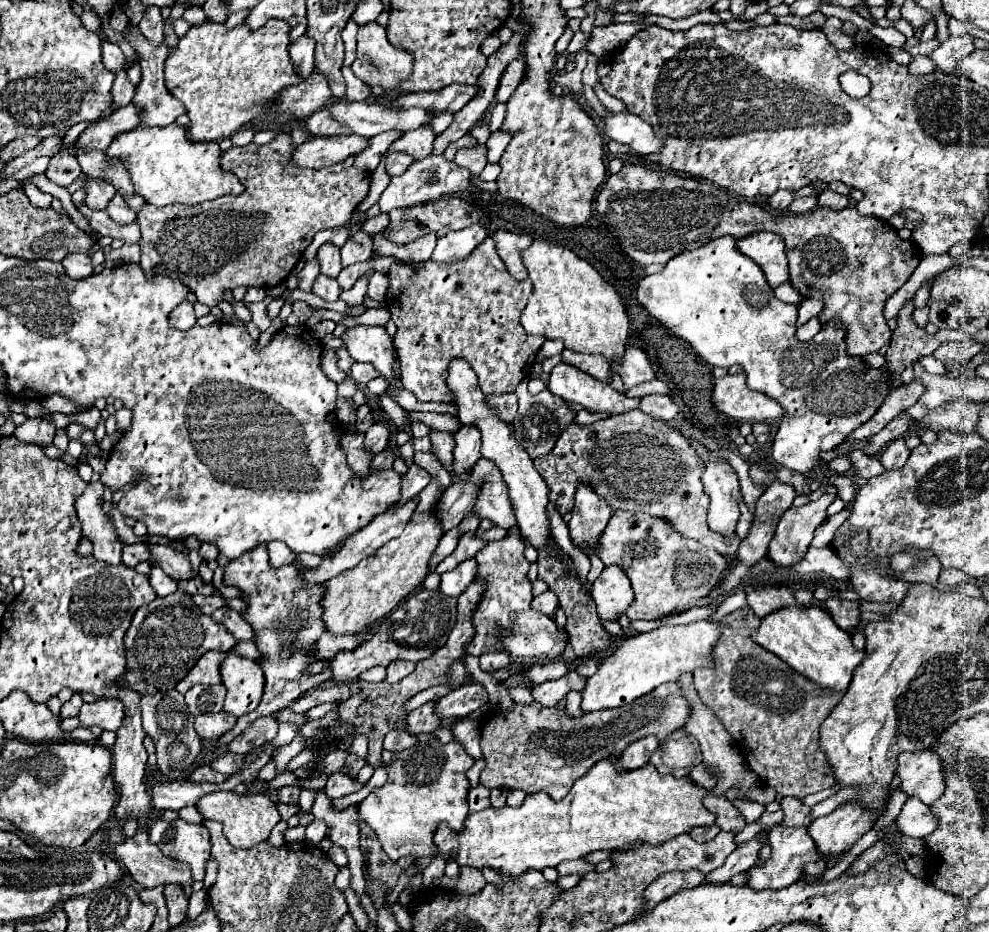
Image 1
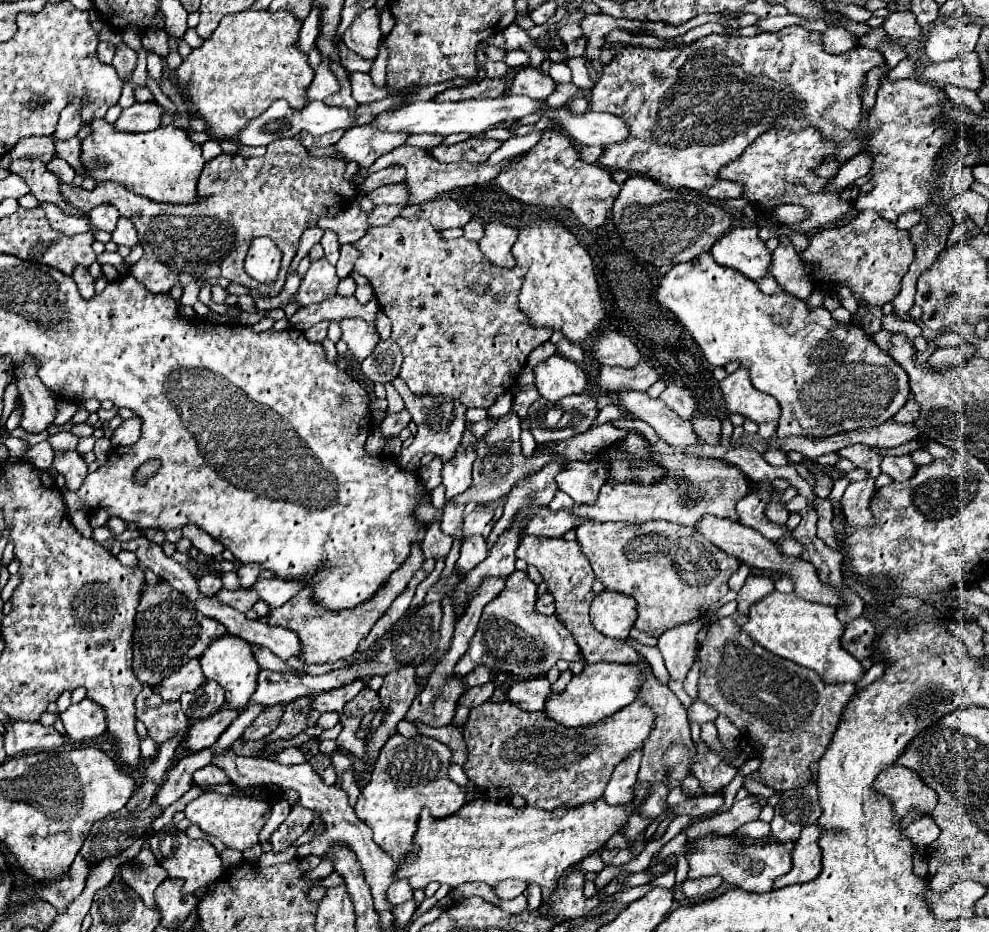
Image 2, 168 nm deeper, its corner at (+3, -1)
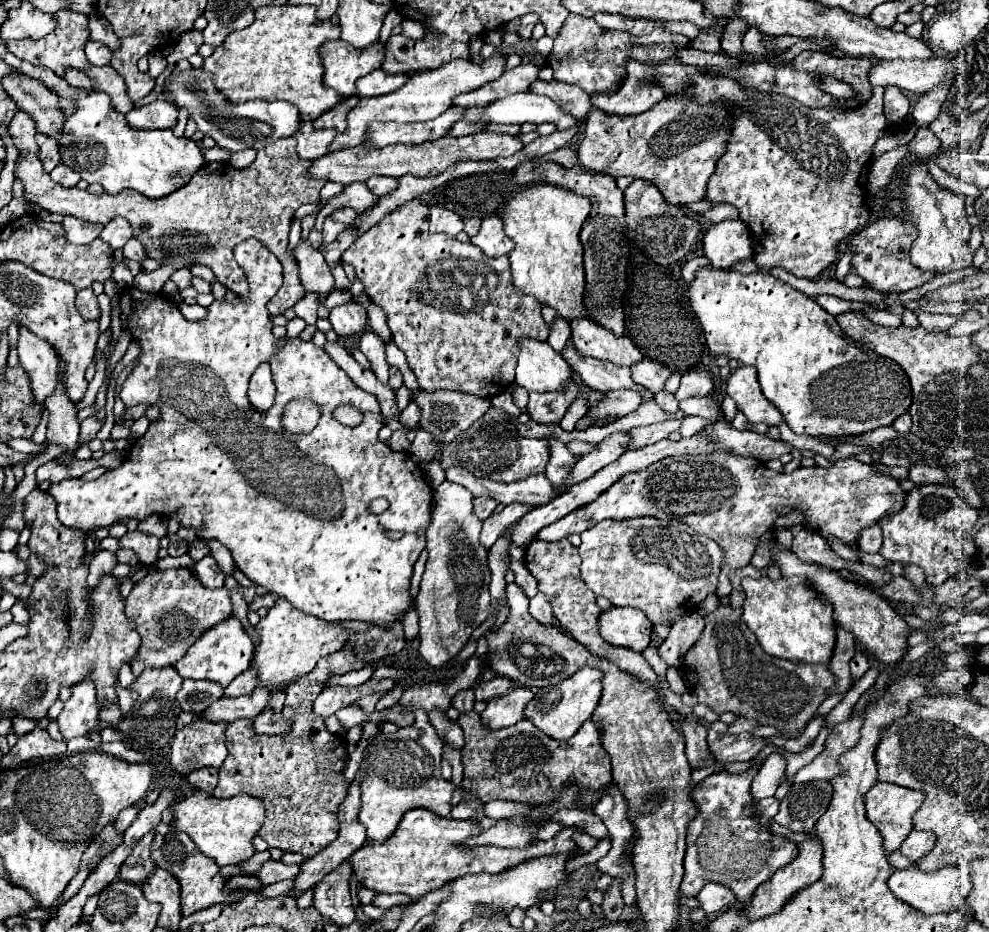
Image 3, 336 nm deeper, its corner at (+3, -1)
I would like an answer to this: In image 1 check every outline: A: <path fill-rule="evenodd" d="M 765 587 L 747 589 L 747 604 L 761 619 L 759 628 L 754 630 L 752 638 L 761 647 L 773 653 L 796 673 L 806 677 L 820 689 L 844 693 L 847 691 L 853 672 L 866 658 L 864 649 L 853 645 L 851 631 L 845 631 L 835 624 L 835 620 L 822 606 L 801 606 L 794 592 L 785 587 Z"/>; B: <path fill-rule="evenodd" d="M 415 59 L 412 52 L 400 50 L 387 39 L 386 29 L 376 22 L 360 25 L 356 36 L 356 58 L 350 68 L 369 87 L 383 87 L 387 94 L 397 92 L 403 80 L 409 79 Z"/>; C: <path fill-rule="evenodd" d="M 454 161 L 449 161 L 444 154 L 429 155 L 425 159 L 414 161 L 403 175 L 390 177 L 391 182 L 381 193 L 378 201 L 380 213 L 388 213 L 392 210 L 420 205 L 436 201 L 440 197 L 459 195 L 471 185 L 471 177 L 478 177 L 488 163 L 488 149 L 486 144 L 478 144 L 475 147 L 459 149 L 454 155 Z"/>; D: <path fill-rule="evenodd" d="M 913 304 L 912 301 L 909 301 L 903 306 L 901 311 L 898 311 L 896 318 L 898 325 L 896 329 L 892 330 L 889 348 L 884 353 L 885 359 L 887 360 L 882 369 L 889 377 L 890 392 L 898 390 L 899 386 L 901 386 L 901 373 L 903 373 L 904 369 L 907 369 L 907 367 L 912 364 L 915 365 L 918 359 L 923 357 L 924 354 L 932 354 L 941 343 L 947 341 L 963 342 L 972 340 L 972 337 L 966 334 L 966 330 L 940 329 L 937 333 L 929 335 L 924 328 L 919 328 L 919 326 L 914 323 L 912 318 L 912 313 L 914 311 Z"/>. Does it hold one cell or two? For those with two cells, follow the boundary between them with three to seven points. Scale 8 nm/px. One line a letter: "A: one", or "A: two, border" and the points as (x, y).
A: two, border (800, 606), (784, 606), (761, 619)
B: one
C: two, border (453, 162), (467, 169), (471, 176)
D: one

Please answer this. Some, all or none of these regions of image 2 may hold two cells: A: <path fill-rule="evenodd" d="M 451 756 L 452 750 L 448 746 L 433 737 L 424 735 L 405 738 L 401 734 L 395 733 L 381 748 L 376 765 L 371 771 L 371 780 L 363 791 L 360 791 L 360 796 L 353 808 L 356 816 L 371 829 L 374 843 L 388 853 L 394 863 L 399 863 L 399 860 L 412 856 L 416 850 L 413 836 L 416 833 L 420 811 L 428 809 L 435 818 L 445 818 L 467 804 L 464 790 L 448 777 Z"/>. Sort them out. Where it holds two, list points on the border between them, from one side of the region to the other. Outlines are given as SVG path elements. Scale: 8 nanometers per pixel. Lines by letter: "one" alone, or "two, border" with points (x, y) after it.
A: one

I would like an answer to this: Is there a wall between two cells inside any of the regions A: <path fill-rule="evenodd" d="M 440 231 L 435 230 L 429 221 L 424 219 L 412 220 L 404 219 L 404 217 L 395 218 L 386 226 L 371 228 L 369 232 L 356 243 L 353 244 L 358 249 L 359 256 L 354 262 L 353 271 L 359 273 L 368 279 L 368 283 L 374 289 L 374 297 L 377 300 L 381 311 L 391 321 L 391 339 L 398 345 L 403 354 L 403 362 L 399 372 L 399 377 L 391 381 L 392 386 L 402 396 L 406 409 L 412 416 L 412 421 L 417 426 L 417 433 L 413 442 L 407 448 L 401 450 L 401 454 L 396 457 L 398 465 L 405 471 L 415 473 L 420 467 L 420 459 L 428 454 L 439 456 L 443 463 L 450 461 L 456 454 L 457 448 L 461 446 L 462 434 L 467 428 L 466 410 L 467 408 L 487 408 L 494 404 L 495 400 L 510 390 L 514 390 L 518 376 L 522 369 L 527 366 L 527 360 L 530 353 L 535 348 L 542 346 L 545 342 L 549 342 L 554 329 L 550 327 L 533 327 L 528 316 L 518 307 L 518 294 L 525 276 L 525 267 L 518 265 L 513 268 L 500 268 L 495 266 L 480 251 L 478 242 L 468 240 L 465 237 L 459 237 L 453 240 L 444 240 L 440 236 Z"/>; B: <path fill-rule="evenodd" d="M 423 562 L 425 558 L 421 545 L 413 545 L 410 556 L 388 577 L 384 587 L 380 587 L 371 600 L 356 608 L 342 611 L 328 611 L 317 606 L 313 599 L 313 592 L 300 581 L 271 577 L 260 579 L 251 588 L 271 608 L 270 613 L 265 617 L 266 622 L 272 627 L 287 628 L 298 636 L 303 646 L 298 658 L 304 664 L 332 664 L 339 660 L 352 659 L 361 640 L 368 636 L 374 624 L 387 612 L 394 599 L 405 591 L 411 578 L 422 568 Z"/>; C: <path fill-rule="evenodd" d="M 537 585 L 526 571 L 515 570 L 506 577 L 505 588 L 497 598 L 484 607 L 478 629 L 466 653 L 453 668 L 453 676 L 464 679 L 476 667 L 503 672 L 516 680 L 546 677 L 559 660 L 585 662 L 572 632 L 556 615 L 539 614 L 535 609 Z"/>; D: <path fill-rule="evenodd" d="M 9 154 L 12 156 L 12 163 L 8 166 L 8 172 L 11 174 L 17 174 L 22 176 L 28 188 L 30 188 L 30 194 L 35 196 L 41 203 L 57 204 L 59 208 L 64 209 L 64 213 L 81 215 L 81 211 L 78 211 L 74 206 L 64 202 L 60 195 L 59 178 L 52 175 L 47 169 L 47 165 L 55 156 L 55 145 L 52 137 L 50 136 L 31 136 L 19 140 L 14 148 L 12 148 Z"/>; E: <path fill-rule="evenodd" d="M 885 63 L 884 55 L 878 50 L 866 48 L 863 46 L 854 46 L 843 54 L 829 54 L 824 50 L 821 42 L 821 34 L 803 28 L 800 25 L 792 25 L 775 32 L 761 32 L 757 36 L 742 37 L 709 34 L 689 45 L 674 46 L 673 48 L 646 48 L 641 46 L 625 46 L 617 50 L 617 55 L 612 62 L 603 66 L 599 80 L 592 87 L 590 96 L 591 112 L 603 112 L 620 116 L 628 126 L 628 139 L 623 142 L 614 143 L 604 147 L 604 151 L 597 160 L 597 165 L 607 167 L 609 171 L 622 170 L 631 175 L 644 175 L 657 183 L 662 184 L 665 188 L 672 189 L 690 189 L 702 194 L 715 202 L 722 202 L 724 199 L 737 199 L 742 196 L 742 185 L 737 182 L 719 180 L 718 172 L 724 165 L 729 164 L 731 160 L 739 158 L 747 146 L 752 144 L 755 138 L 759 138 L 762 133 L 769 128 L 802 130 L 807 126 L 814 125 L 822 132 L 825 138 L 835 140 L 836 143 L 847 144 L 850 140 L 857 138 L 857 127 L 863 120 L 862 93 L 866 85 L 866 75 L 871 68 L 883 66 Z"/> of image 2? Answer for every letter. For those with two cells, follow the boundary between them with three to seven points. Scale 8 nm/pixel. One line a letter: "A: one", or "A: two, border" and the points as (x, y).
A: two, border (399, 377), (414, 393), (451, 395), (467, 407)
B: two, border (304, 587), (290, 599), (271, 609)
C: one
D: two, border (13, 159), (24, 156), (36, 156), (47, 164)
E: one

